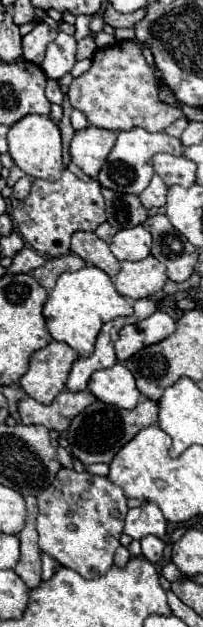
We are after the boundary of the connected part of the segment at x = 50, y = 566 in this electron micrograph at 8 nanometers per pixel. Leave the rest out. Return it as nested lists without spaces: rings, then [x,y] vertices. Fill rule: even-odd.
[[[43,553],[41,559],[43,559],[43,575],[41,575],[41,579],[47,581],[47,579],[51,579],[51,575],[59,569],[59,563],[57,563],[53,557],[49,557],[47,553]]]

